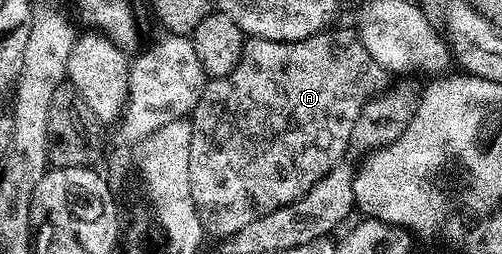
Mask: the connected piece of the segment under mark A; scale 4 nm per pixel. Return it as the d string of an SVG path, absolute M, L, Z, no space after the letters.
M331 29L315 33L314 36L301 41L271 41L261 37L248 37L244 42L244 53L240 56L238 67L234 67L234 71L230 71L230 75L211 78L205 84L202 95L190 114L192 123L190 131L190 195L194 195L194 207L198 211L198 219L209 238L231 238L233 233L242 230L242 227L253 222L254 219L265 216L276 208L294 203L306 195L328 172L345 160L343 159L344 152L348 149L348 143L350 144L353 140L352 128L359 119L364 102L377 92L376 84L380 81L382 70L370 55L370 51L366 51L363 41L353 30L351 33L348 29Z

